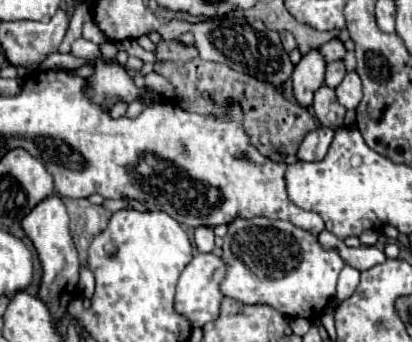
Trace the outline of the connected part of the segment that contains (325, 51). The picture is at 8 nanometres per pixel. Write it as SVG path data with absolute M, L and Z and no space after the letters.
M334 38L334 40L330 40L328 44L324 44L324 46L320 48L320 54L322 54L322 58L324 58L326 62L336 62L336 60L342 60L342 58L344 58L346 48L344 48L344 44L342 44L338 38Z

